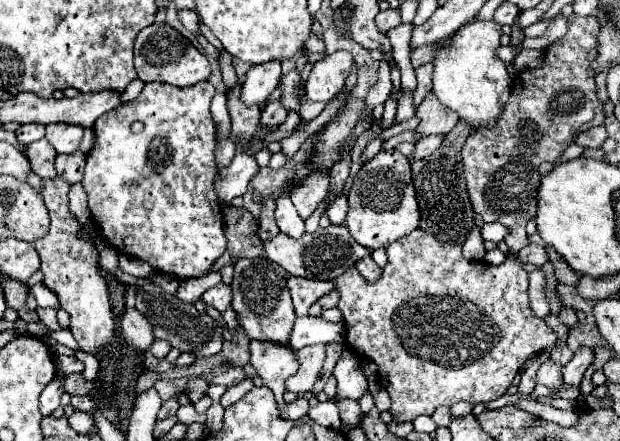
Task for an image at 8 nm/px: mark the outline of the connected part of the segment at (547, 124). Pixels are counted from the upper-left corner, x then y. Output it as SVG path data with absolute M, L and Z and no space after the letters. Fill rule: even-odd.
M576 16L568 18L568 32L564 38L554 42L544 52L542 66L532 70L522 70L518 82L514 84L508 104L500 116L500 124L496 128L488 128L488 132L474 132L468 136L462 148L462 164L468 184L470 202L476 214L484 218L484 222L502 222L510 228L510 236L506 236L506 244L510 254L518 254L520 248L528 244L526 222L536 216L536 196L540 186L540 162L558 162L562 152L574 142L574 138L592 128L604 124L604 106L596 94L596 82L592 76L592 60L598 56L598 34L600 24L594 16Z

